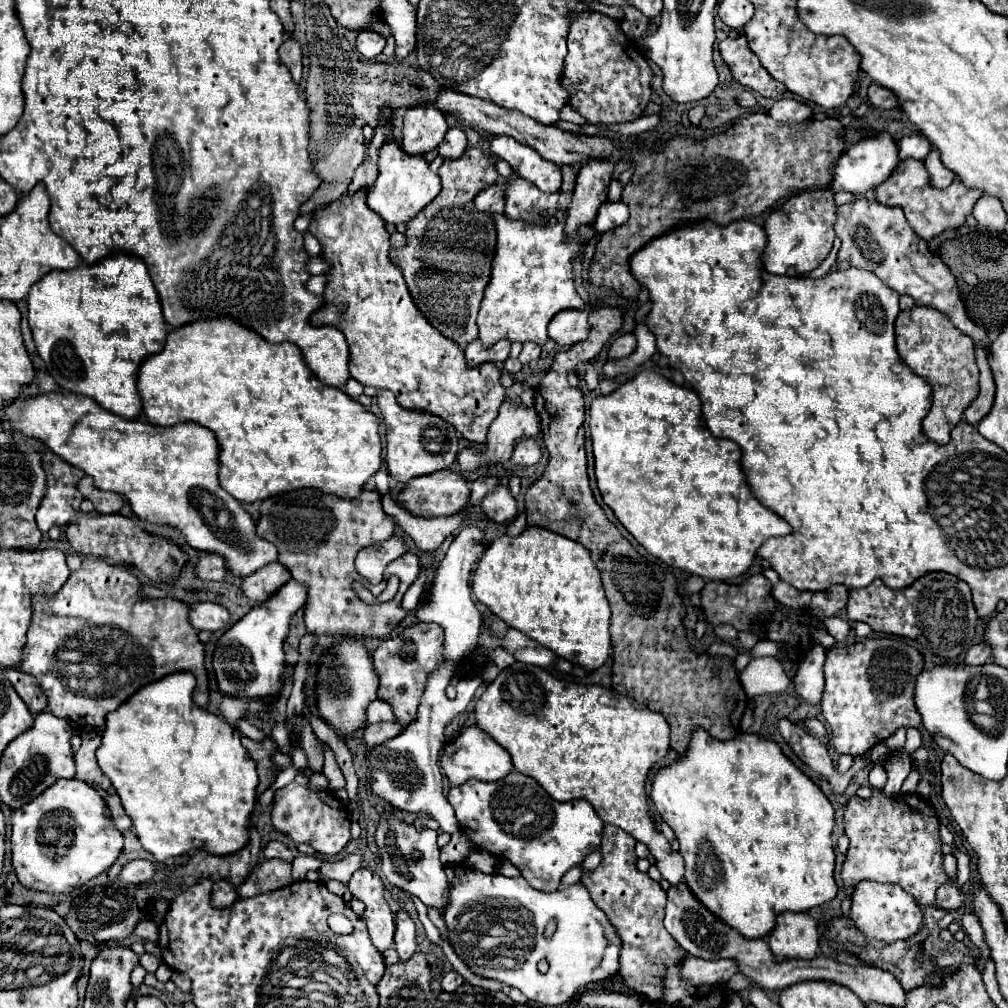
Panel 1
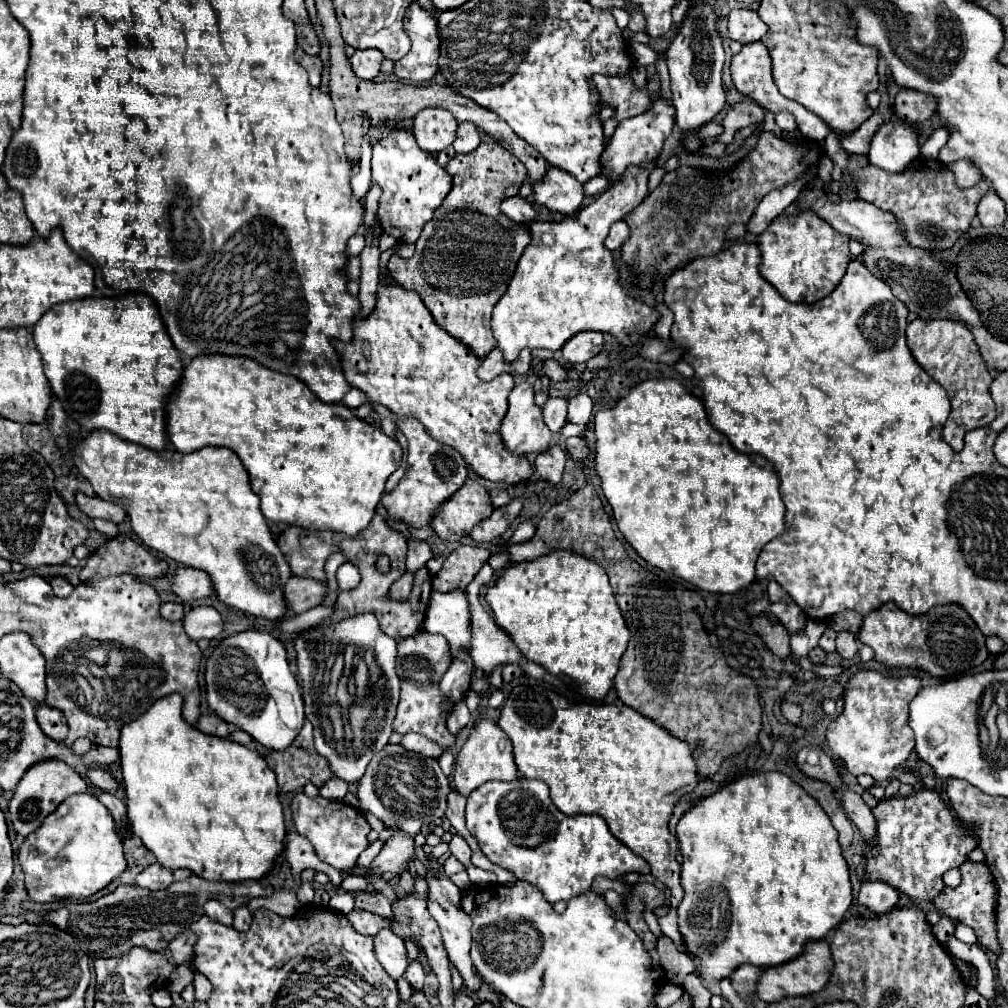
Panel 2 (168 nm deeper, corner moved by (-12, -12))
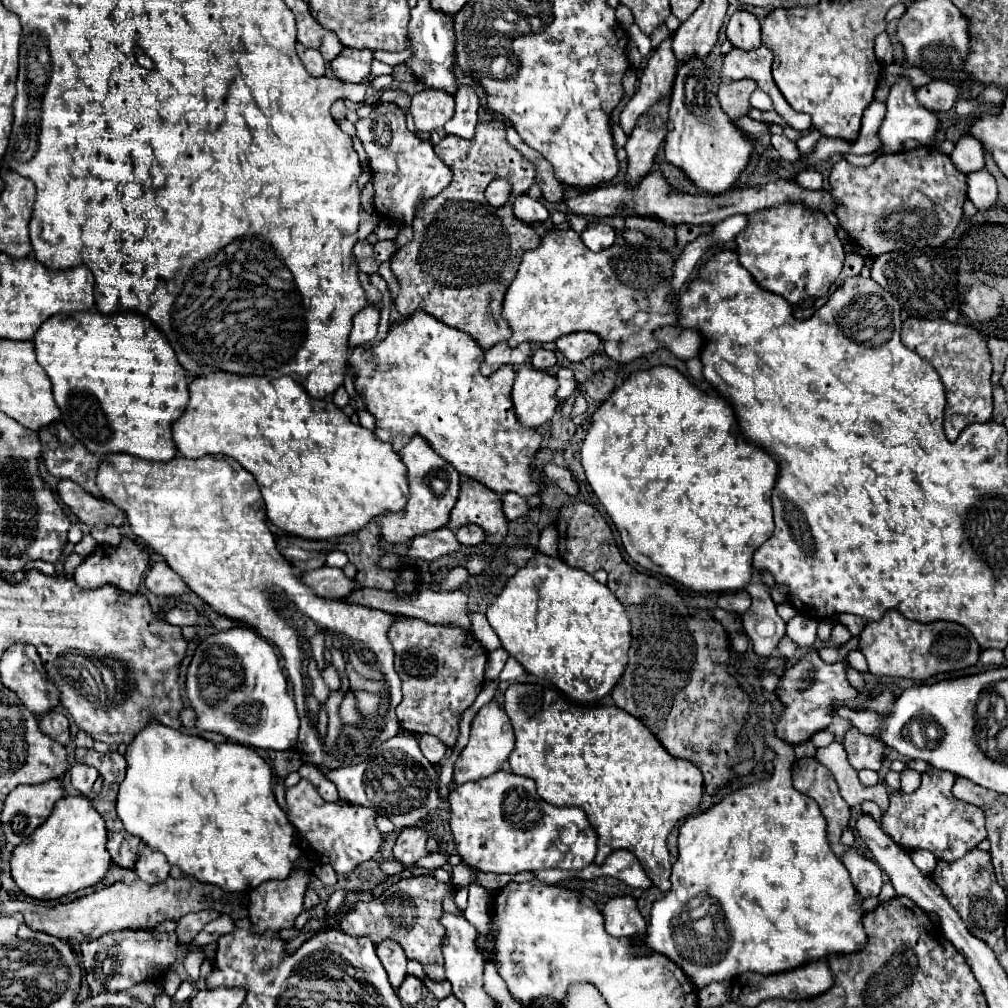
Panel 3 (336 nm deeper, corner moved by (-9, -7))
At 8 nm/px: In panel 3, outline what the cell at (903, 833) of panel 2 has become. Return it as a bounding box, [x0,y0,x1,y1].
[880,767,986,859]

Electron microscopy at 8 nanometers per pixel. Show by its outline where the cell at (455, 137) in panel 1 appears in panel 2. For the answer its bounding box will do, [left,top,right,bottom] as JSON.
[453,124,481,152]

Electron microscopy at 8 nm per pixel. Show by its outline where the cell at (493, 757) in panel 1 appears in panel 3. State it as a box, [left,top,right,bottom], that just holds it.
[454,701,516,785]

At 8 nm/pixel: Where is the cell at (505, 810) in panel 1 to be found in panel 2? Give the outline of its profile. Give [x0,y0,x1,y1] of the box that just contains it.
[465,780,647,904]

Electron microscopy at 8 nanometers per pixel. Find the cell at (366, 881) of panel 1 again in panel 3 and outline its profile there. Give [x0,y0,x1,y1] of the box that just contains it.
[376,939,406,989]

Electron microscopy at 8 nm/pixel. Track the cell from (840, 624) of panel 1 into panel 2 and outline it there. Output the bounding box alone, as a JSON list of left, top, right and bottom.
[837,632,859,660]

